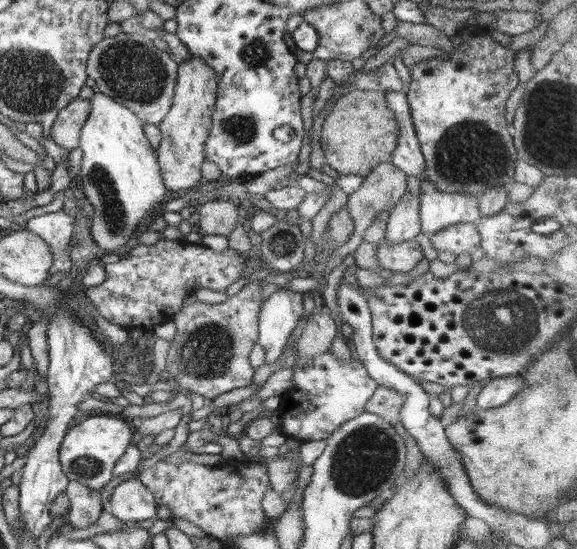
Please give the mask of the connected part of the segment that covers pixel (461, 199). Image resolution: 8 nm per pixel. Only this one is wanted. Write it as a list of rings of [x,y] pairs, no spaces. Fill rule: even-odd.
[[[421,180],[419,195],[420,207],[420,226],[421,232],[426,236],[432,236],[434,233],[448,228],[458,223],[477,223],[480,221],[481,215],[478,210],[478,195],[467,195],[467,193],[442,193],[434,188],[428,180]]]

